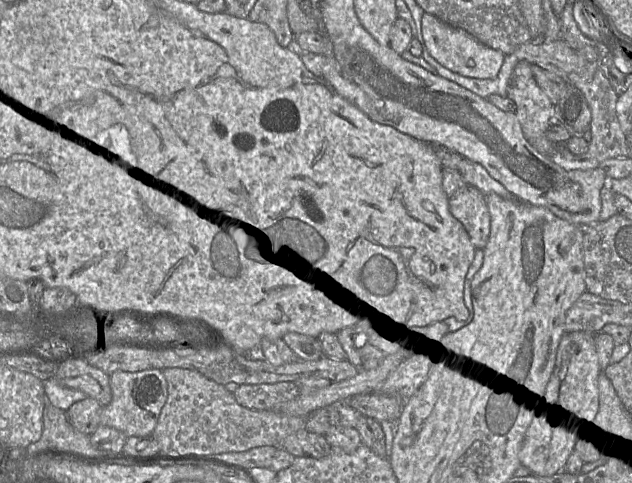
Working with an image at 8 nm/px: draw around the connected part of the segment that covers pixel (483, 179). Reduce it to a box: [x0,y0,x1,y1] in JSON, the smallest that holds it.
[458,158,518,200]

